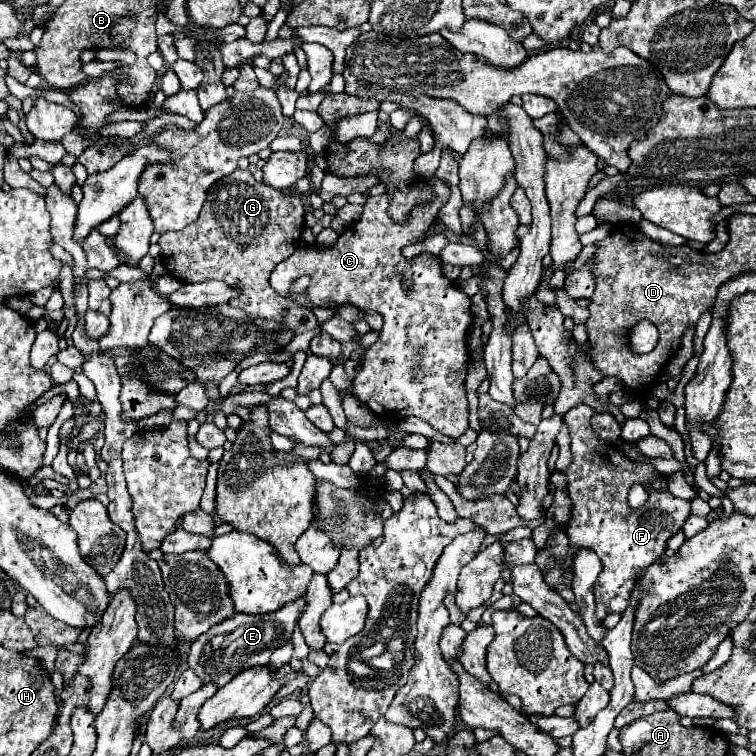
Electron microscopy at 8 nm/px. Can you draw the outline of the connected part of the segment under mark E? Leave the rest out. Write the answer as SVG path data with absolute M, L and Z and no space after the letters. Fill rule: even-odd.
M303 594L301 598L287 602L283 608L279 608L277 612L271 612L271 614L229 616L229 620L223 620L223 624L215 624L215 628L207 630L203 636L199 636L191 644L189 668L199 676L199 680L203 684L215 684L221 688L237 672L243 672L243 670L255 668L255 666L265 666L269 662L269 656L273 654L273 650L291 640L305 604L307 604L307 600Z

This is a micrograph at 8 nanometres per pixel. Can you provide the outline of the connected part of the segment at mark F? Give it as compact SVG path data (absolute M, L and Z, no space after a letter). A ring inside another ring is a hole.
M579 404L575 408L571 408L565 414L565 422L569 424L569 432L571 432L571 464L563 470L565 480L567 480L567 494L573 502L571 506L571 516L567 522L567 536L569 536L569 548L591 548L601 564L603 570L599 574L599 578L595 580L595 604L597 604L597 616L603 622L607 614L623 614L627 604L629 604L629 596L635 584L635 576L639 576L639 572L647 566L651 566L667 548L667 540L681 530L683 522L689 518L691 514L691 504L689 500L681 500L675 498L671 492L657 492L651 488L651 480L657 474L657 470L651 464L641 464L641 462L631 462L629 458L623 456L623 452L619 452L615 446L605 444L603 440L599 440L593 434L593 428L589 424L589 418L595 414L595 410L591 406ZM633 484L641 484L647 488L649 492L649 500L641 506L641 508L631 508L627 504L627 492Z

